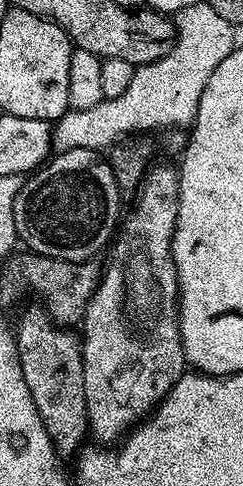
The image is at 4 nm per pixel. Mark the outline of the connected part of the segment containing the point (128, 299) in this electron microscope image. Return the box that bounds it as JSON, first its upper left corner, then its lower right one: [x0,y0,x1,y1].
[81,165,188,443]

